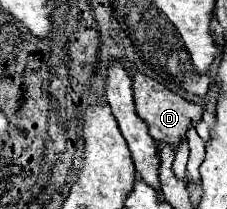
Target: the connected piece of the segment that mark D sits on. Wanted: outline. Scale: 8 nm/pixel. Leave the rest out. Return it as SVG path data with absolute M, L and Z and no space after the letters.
M135 73L135 77L133 77L133 95L135 95L137 113L143 121L147 121L151 137L155 137L155 141L159 141L159 143L171 145L173 151L177 151L177 147L183 141L187 141L187 131L203 119L203 107L201 105L185 101L183 97L175 95L165 85L161 85L159 81L155 81L143 73Z

